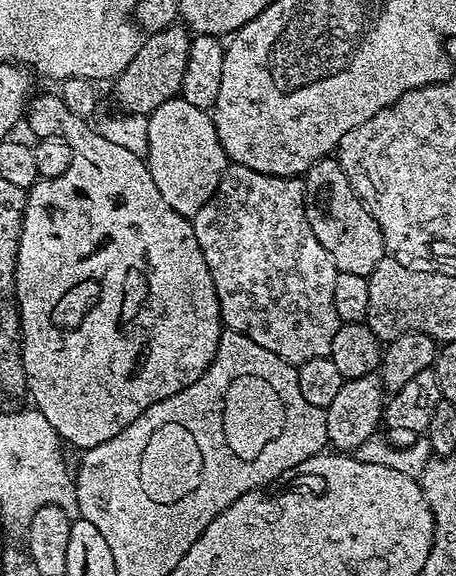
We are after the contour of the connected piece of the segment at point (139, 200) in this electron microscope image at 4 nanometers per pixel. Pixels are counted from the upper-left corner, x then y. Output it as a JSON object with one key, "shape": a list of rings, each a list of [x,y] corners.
{"shape":[[[44,93],[40,96],[37,94],[29,104],[26,113],[26,125],[28,123],[31,131],[36,135],[35,138],[41,139],[64,139],[71,146],[72,160],[70,161],[70,169],[66,169],[66,173],[62,173],[62,177],[54,177],[53,179],[39,178],[31,188],[26,191],[28,203],[24,207],[24,224],[22,225],[22,233],[20,234],[20,245],[18,251],[18,261],[16,262],[16,303],[20,306],[20,334],[24,348],[22,349],[22,357],[24,358],[24,372],[28,378],[27,394],[32,395],[35,410],[42,413],[42,417],[46,417],[46,421],[50,421],[50,425],[54,425],[54,429],[60,434],[61,440],[65,444],[80,447],[79,449],[87,449],[94,445],[102,445],[102,441],[110,441],[110,437],[118,437],[118,433],[122,433],[122,429],[126,429],[126,425],[130,425],[130,421],[134,421],[138,417],[142,417],[142,413],[146,413],[146,409],[150,409],[150,405],[154,405],[158,401],[166,401],[166,397],[174,397],[174,393],[178,393],[182,389],[186,389],[190,385],[194,385],[194,381],[198,381],[198,377],[202,377],[202,373],[206,373],[206,369],[214,361],[216,350],[218,349],[218,341],[222,324],[220,322],[220,310],[218,309],[218,297],[214,289],[214,281],[210,277],[210,269],[206,265],[206,257],[202,257],[202,249],[198,245],[198,239],[194,237],[192,230],[192,220],[188,217],[177,217],[174,212],[168,210],[165,205],[166,200],[158,193],[158,185],[152,184],[150,173],[146,170],[145,164],[138,161],[137,156],[128,155],[126,149],[112,147],[110,141],[98,137],[95,130],[84,131],[87,129],[89,122],[78,117],[77,114],[70,113],[70,109],[66,107],[65,102],[59,97],[59,94]]]}

